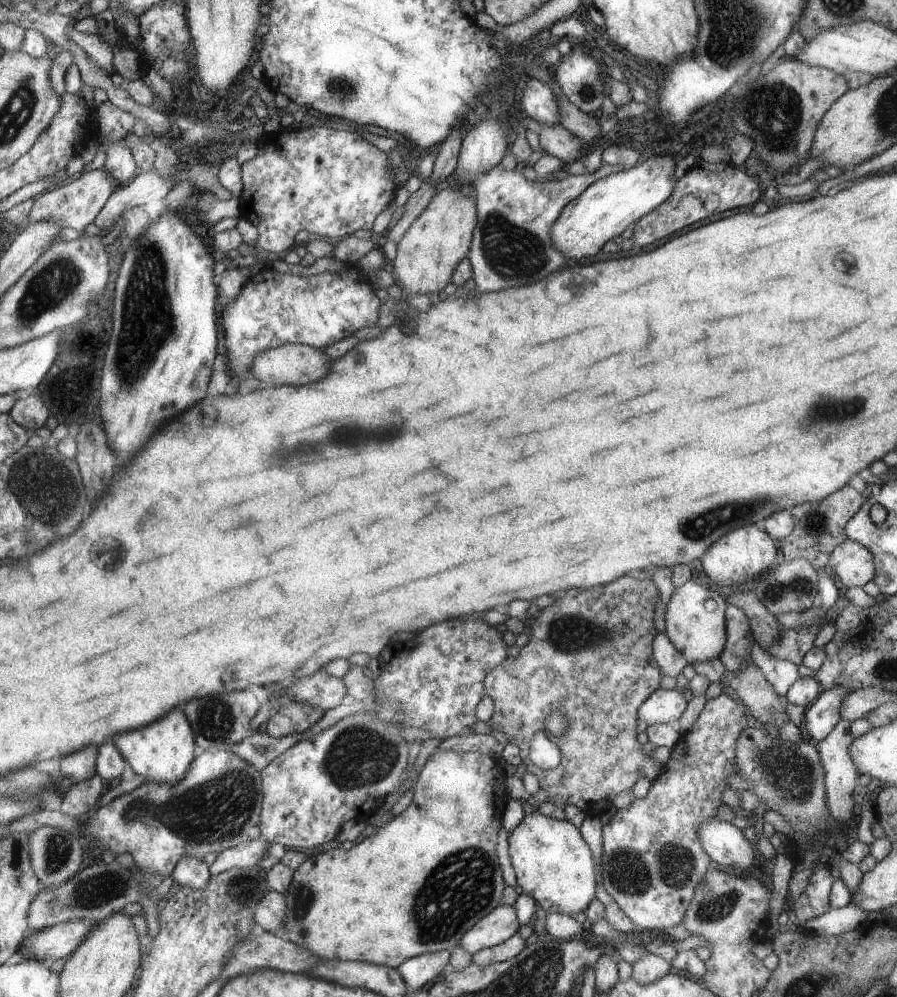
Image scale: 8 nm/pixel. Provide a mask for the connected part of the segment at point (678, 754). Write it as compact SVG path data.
M725 690L720 696L707 701L692 728L682 734L681 739L671 748L671 755L668 761L663 764L660 775L658 775L657 779L654 779L653 783L650 785L648 794L644 798L634 800L630 806L617 810L616 814L610 818L609 822L603 825L601 830L601 833L603 834L603 853L599 862L603 874L601 884L605 891L614 899L614 902L622 909L622 912L624 912L640 930L648 929L651 931L660 931L662 929L676 927L682 923L685 919L685 912L687 911L691 900L694 898L695 891L703 882L710 867L713 866L712 858L708 856L706 849L702 846L701 837L699 836L699 827L705 821L716 818L716 810L718 810L718 806L723 804L722 799L720 799L722 798L722 791L725 788L729 788L726 786L726 780L728 776L737 774L736 748L738 748L739 737L747 727L748 715L749 713L748 710L746 710L745 705L728 690Z

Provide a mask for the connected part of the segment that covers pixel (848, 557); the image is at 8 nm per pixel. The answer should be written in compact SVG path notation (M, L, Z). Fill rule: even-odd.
M849 538L839 544L830 555L829 564L834 575L846 588L861 586L873 580L876 565L873 563L873 553L857 541Z

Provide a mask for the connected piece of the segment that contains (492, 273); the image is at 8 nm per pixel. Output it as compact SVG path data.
M604 164L587 175L565 174L552 181L528 184L518 170L504 170L497 165L473 177L470 186L478 193L479 219L473 232L473 247L470 248L468 260L473 268L476 292L498 292L512 286L530 286L538 280L544 280L554 270L562 270L567 260L554 248L553 224L560 218L564 208L588 186L621 170L620 165Z

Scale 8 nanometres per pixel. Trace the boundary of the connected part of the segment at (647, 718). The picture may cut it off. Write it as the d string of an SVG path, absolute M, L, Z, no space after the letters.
M675 688L672 690L658 689L641 704L638 711L640 722L653 724L676 724L678 718L686 708L687 702L684 695Z

